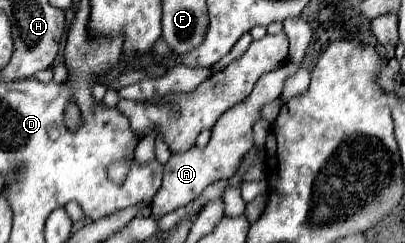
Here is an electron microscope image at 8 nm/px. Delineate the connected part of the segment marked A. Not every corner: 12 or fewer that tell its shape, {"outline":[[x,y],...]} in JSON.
{"outline":[[286,63],[226,111],[206,147],[172,153],[152,201],[158,219],[236,173],[260,107],[298,71]]}

